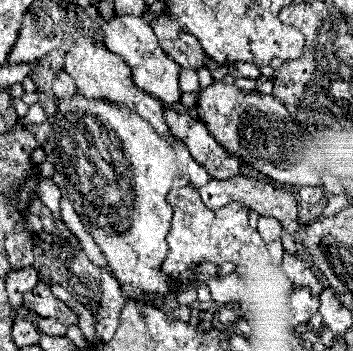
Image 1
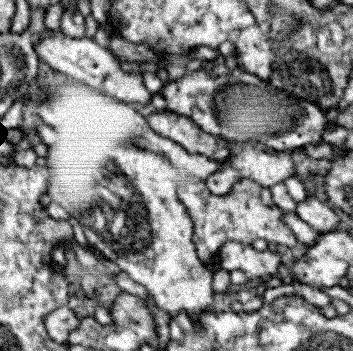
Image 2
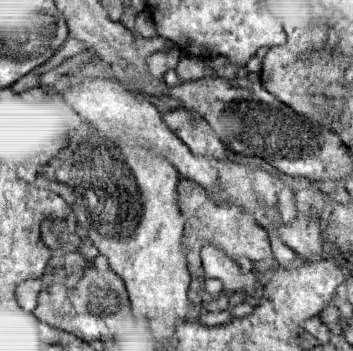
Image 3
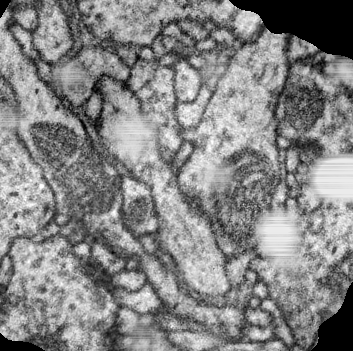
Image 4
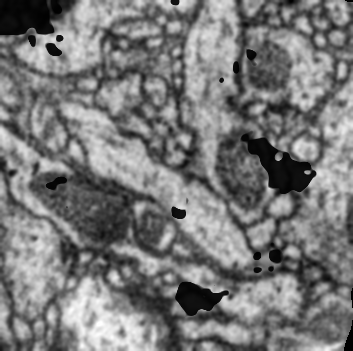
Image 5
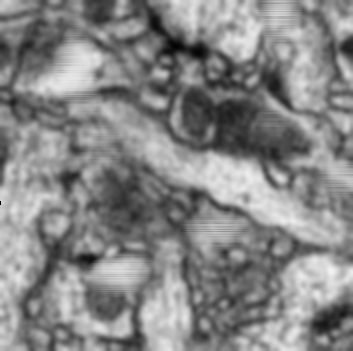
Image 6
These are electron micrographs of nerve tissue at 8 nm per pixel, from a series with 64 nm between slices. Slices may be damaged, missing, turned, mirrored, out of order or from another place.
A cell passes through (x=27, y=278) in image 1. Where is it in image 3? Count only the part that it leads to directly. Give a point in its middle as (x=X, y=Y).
(x=28, y=292)

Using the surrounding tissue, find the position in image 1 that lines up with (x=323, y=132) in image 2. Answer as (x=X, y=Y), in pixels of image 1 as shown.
(x=329, y=183)

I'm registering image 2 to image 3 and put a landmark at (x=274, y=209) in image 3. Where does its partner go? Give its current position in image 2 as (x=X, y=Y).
(x=279, y=187)

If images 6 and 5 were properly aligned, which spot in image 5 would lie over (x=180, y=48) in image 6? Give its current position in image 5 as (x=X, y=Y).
(x=151, y=301)

